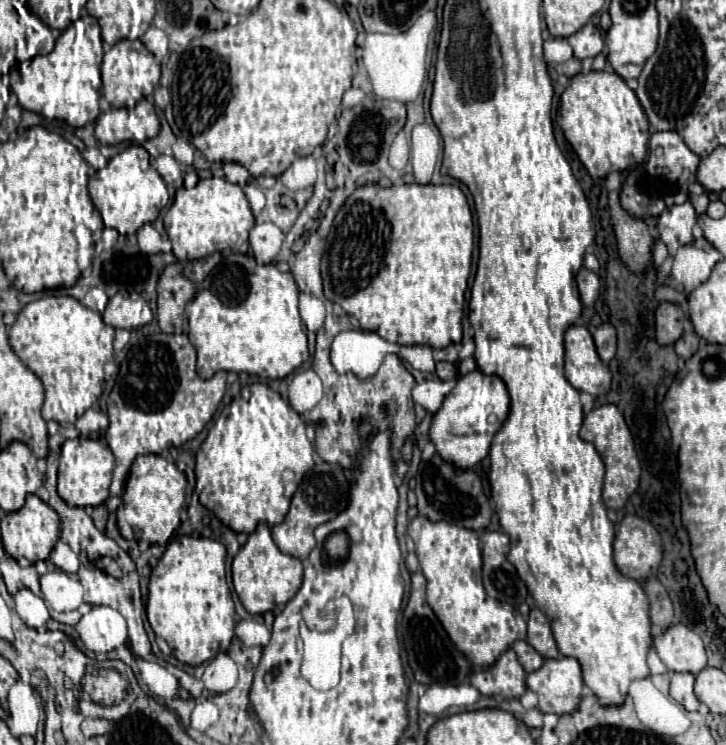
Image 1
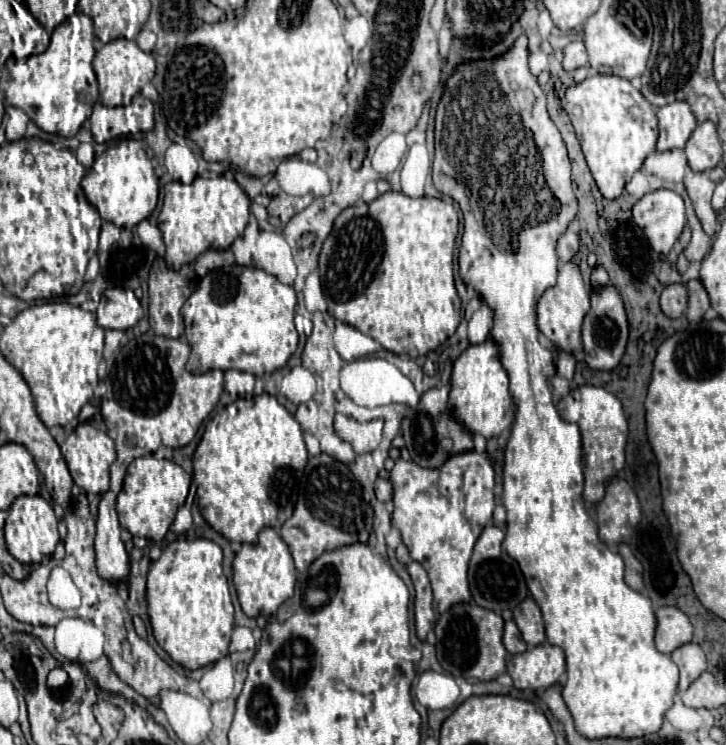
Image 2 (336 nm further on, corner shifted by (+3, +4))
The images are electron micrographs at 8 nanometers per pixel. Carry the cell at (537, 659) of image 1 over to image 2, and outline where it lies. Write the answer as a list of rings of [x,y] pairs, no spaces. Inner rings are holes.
[[[505,622],[505,634],[503,634],[503,644],[507,648],[509,654],[521,654],[527,650],[527,644],[521,638],[519,628],[515,626],[515,622]]]

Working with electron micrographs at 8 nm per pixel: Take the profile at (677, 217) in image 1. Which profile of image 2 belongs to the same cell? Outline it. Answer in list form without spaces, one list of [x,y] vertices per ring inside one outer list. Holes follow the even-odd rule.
[[[655,190],[645,194],[635,206],[633,206],[633,220],[637,222],[637,226],[645,232],[647,240],[651,238],[651,248],[659,254],[669,254],[669,250],[673,248],[673,244],[677,242],[677,238],[683,232],[685,226],[685,206],[683,206],[683,198],[671,190]]]

